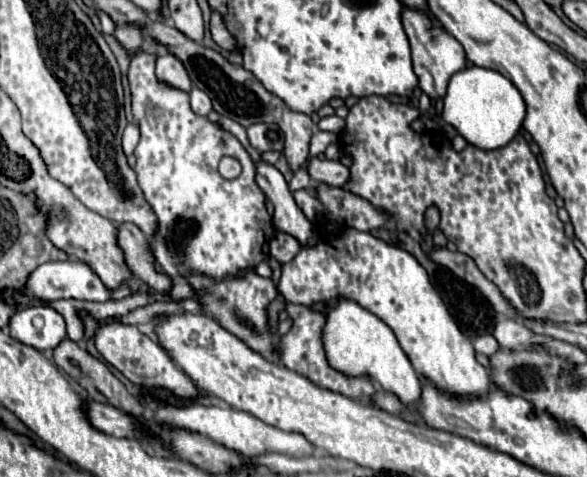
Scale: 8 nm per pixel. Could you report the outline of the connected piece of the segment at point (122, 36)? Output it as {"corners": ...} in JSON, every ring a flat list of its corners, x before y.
{"corners":[[132,24,130,26,116,26,114,36,130,52,136,52,142,44,142,30,138,26,132,26]]}

